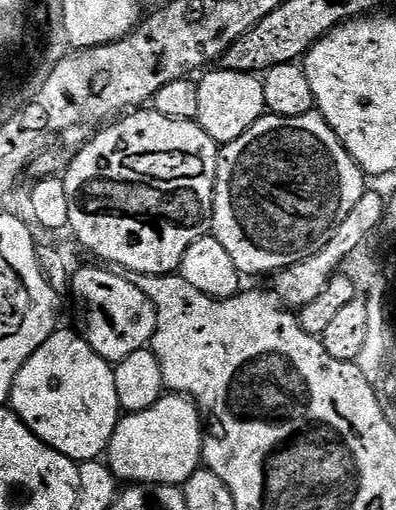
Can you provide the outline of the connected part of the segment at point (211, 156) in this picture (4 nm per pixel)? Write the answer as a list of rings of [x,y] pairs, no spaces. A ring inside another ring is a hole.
[[[134,110],[114,123],[103,127],[99,131],[103,132],[92,137],[78,153],[75,151],[66,165],[69,231],[107,265],[149,276],[177,273],[184,250],[211,231],[220,146],[195,121],[164,118],[164,114],[153,110]]]

